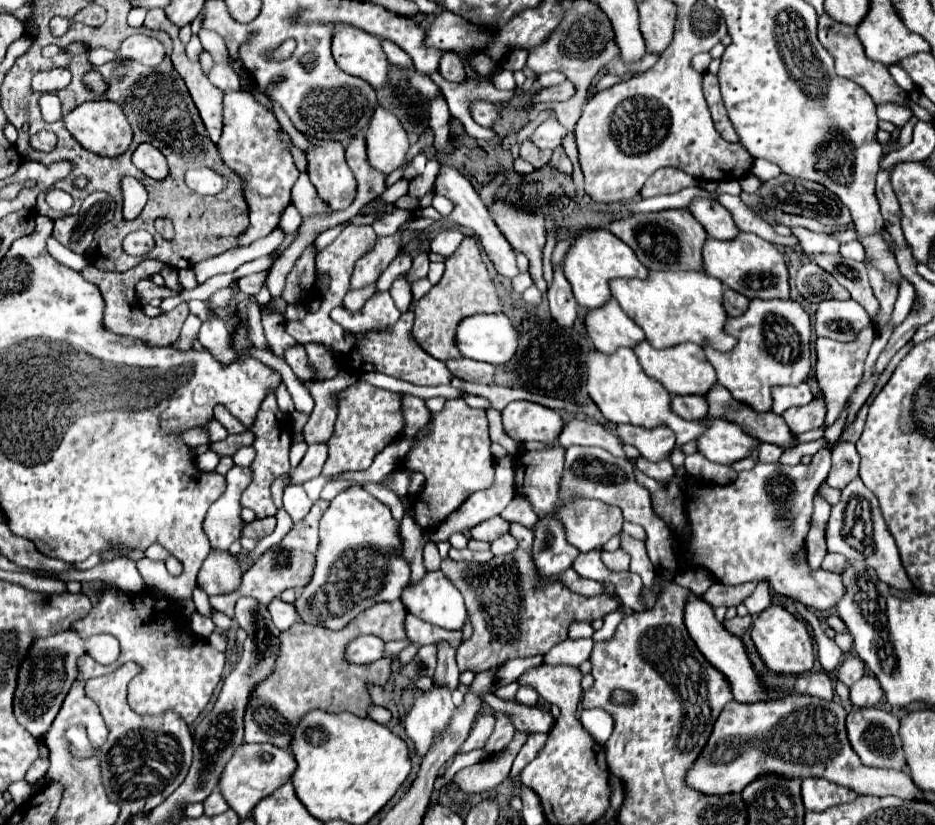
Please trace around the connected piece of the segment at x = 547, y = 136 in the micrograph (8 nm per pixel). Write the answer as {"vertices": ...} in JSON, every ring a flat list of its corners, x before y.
{"vertices":[[551,115,545,123,541,123,535,129,535,133,531,135,531,143,539,149,555,149,557,145,563,143,563,135,565,135,565,129,555,119,555,115]]}

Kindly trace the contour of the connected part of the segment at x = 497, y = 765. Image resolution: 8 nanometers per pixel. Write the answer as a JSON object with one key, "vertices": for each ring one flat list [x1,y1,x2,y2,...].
{"vertices":[[515,731,512,741,495,761,481,761,473,767,461,769,455,775,455,783,459,785,459,789,465,793,485,793,485,791,491,791,493,787,501,785,503,781,507,781,513,759,517,757,523,743,527,741,527,737,529,737,529,733]]}

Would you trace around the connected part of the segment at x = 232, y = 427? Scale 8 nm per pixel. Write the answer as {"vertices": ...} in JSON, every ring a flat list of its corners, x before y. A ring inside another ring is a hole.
{"vertices":[[221,405,215,409,215,419,217,419,229,433,241,433,241,431,245,429,245,427,243,427,225,407,221,407]]}

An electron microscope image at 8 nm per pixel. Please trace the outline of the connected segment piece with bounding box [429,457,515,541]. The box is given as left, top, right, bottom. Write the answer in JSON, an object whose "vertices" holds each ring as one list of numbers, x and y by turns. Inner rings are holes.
{"vertices":[[503,457,495,467,495,483,485,491,477,491,461,503,457,515,445,519,439,527,435,527,429,537,431,541,449,541,453,533,463,533,481,521,487,521,499,515,509,501,515,497,515,463,513,457]]}

